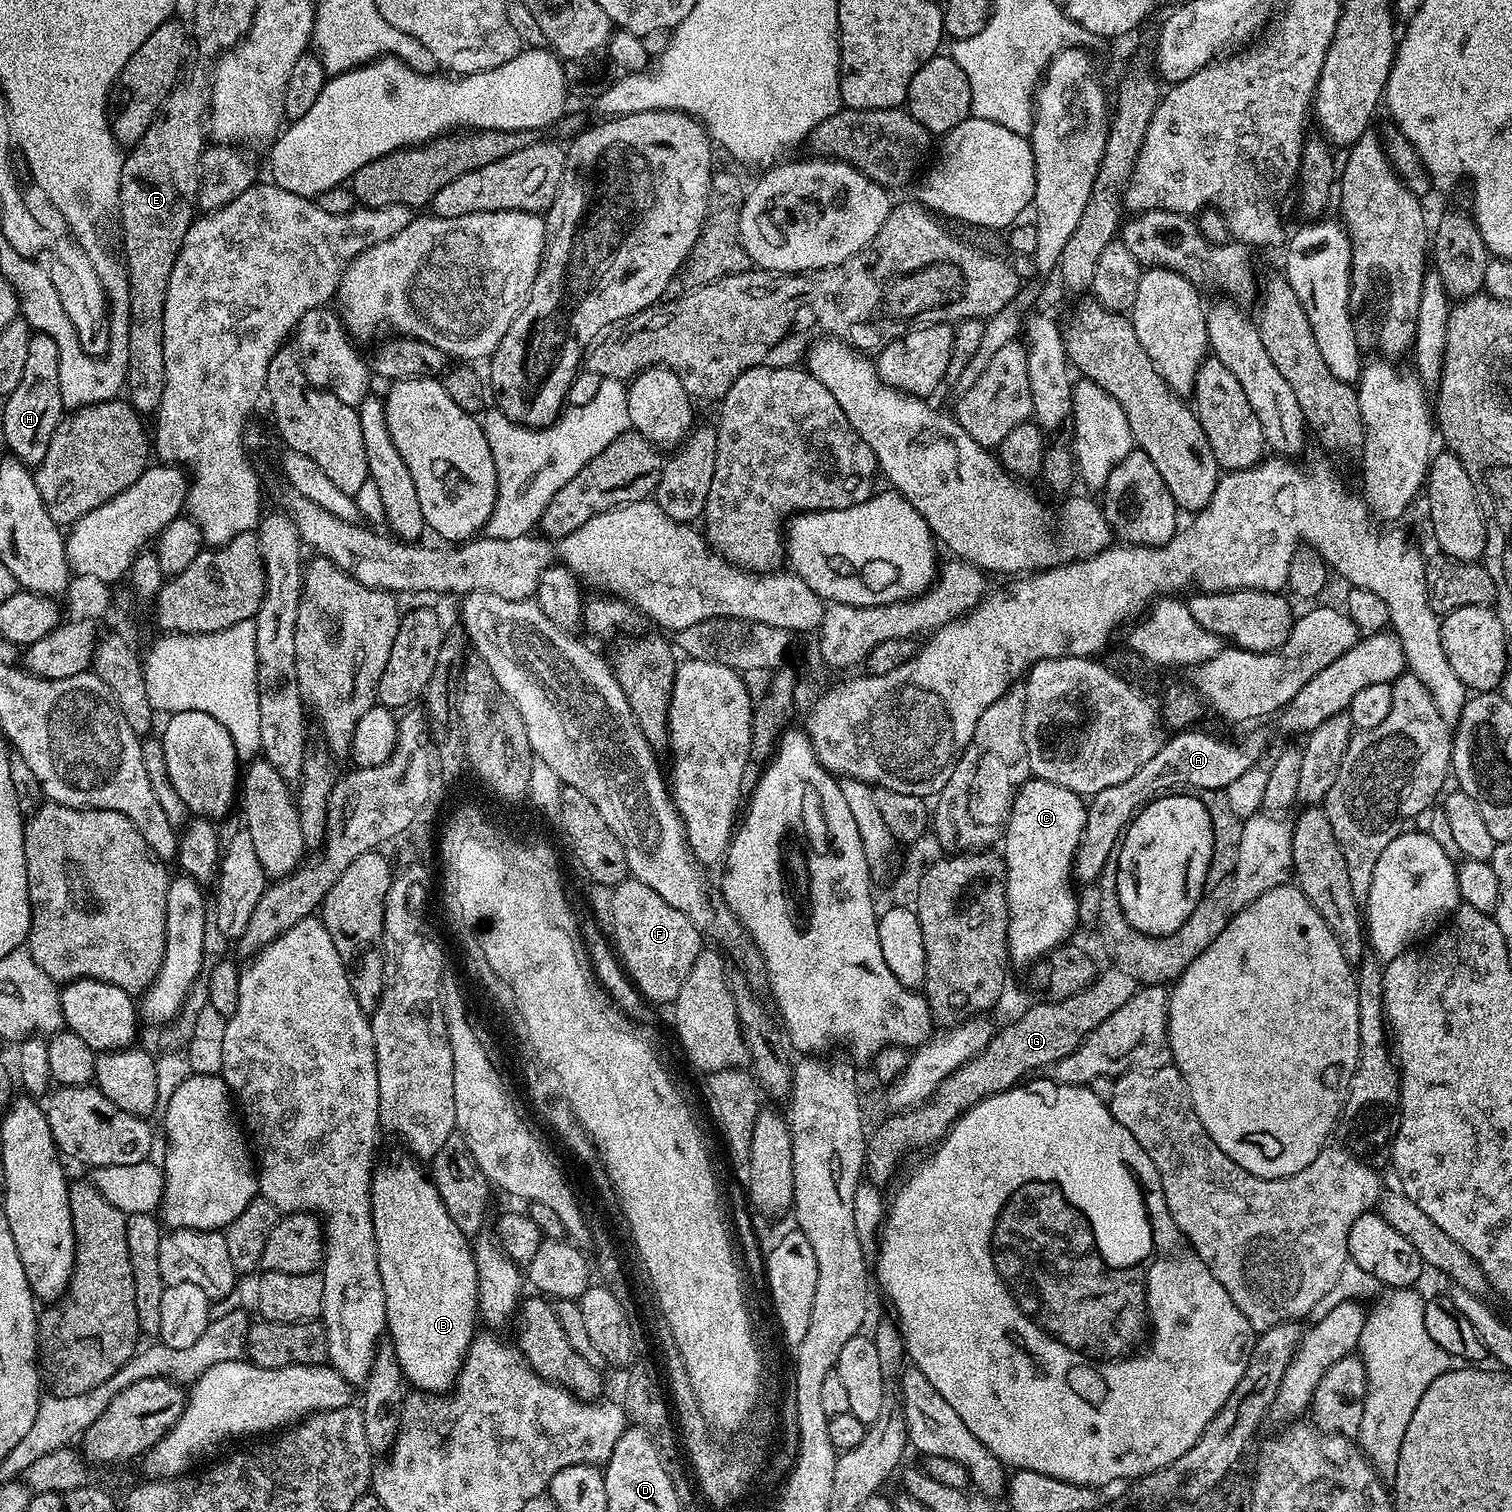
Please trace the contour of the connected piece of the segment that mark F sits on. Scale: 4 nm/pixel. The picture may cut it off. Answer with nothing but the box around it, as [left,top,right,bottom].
[610,878,702,1005]

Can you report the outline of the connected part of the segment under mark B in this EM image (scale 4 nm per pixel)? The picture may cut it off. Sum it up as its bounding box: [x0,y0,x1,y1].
[372,1155,478,1394]

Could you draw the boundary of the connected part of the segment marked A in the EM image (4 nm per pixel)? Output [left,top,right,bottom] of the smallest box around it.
[1072,730,1264,886]

